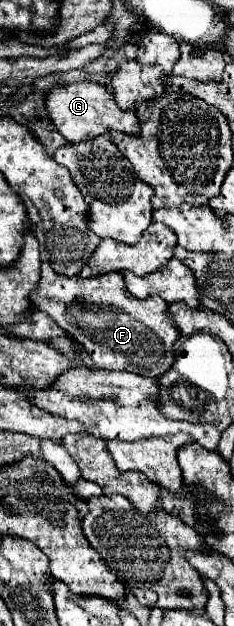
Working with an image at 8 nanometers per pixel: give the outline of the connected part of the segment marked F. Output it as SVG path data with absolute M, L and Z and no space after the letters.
M43 262L41 284L31 300L33 308L47 312L103 370L127 370L139 376L157 378L173 364L173 344L179 338L179 330L169 320L165 300L157 296L137 300L125 288L121 272L93 278L67 278L53 272L53 268Z

